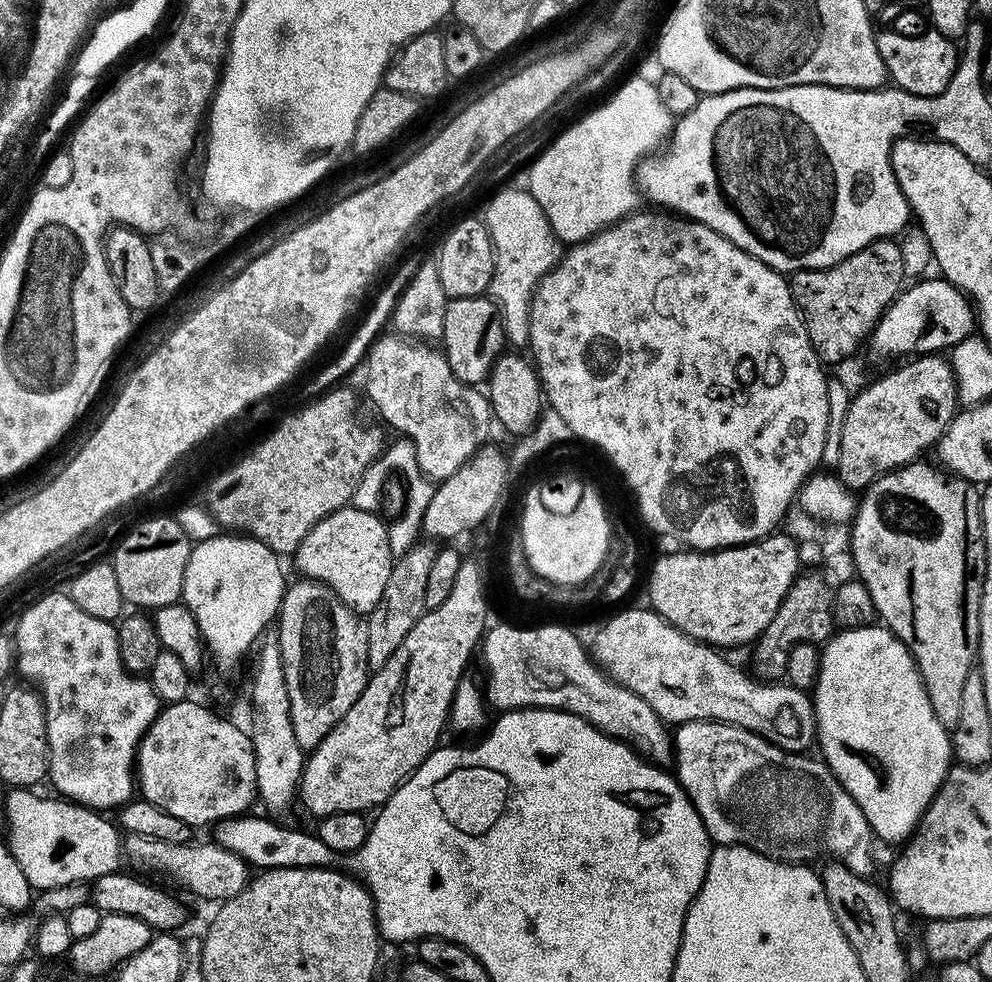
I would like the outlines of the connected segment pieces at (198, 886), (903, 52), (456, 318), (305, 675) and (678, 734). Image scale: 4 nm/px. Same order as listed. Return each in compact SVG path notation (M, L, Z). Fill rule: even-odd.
M128 834L122 840L122 852L130 863L148 872L161 872L176 884L181 884L192 896L200 900L223 902L234 898L247 886L250 879L250 865L234 850L226 850L221 844L171 844L146 838L142 834Z
M888 28L885 32L882 30L876 32L876 45L878 46L878 54L882 54L882 62L884 69L888 72L888 80L895 87L906 90L910 94L918 94L919 96L940 96L946 90L946 86L950 86L950 78L956 73L958 63L958 48L956 48L949 37L942 35L935 30L927 30L921 36L907 36L904 32L895 32L894 29Z
M482 295L457 300L449 299L446 306L442 351L450 362L450 370L454 370L460 381L473 386L483 385L505 348L504 323L499 308L491 298Z
M307 578L297 579L297 584L289 583L281 600L281 606L278 615L278 625L280 624L280 632L278 631L278 639L280 641L280 653L282 654L282 662L284 663L284 673L286 674L286 690L290 694L290 718L294 726L294 738L298 738L298 746L305 750L311 750L319 746L322 738L326 738L326 734L330 734L330 730L334 730L334 726L338 726L338 722L342 722L342 718L346 714L346 710L350 710L350 706L354 706L354 702L358 702L358 698L362 694L362 690L368 685L368 677L370 669L368 659L366 658L366 642L368 641L367 623L351 608L347 608L338 598L338 594L334 594L334 590L330 590L325 584L320 584L316 580Z
M695 720L694 722L675 725L674 728L674 775L679 780L680 787L690 798L694 810L698 810L713 845L737 844L743 848L754 850L771 860L781 860L783 864L808 864L813 862L812 860L818 859L819 856L828 856L824 858L837 864L844 864L854 874L871 877L873 875L872 844L874 845L871 826L866 822L858 802L854 802L852 795L840 785L838 778L828 769L828 765L824 763L823 759L811 760L810 757L811 755L808 754L787 752L750 730L739 728L733 724L720 724L716 720Z

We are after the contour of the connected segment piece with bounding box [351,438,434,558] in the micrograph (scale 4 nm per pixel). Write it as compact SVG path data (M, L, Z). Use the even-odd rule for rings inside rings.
M400 438L397 444L389 443L385 447L383 456L380 456L369 466L366 474L362 474L362 478L352 495L351 507L361 508L367 512L376 512L381 507L382 497L389 487L390 481L393 479L393 477L391 478L392 472L404 472L402 480L406 485L404 511L399 513L398 518L393 519L396 521L391 521L388 524L388 541L392 543L392 555L399 558L405 556L412 549L413 544L421 539L426 506L430 506L430 498L432 497L434 487L433 481L429 480L418 466L416 445L411 440Z

